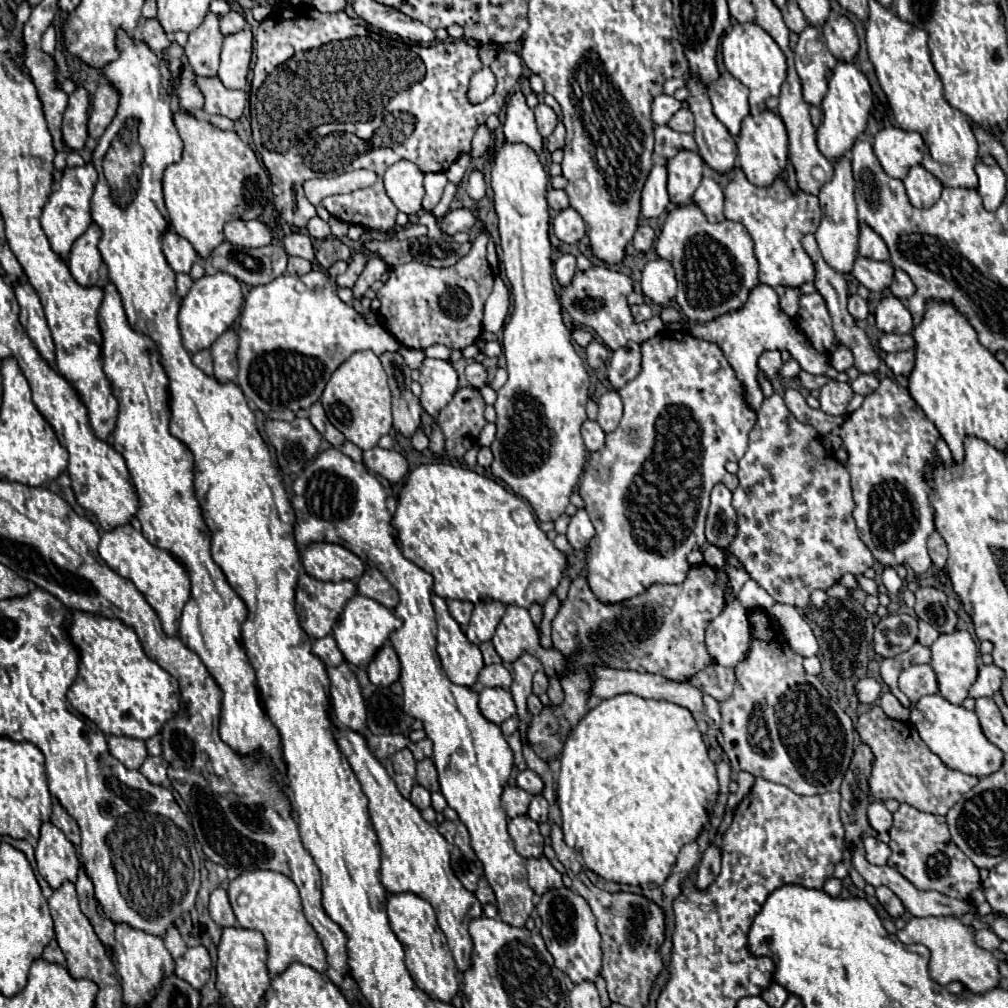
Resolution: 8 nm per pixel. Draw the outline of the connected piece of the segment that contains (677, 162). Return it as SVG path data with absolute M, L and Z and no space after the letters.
M680 150L674 158L666 160L668 170L668 194L670 202L680 206L692 200L692 194L700 186L704 160L694 150Z

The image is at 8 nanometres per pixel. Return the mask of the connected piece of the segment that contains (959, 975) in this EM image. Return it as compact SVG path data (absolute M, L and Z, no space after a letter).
M926 916L926 918L910 918L910 922L898 930L898 938L904 944L924 944L930 950L930 978L938 984L946 986L952 980L962 982L974 994L984 994L996 988L1000 980L998 960L988 952L976 946L974 940L976 930L972 926L964 926L956 916Z

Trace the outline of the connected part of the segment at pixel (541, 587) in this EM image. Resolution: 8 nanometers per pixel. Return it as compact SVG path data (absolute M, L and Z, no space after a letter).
M420 464L410 470L398 494L392 526L396 528L404 556L432 574L432 590L440 598L470 600L474 604L480 600L500 600L506 606L516 604L528 608L532 602L546 602L550 592L558 586L566 566L566 556L538 528L532 506L526 500L512 494L492 478L480 476L462 466Z

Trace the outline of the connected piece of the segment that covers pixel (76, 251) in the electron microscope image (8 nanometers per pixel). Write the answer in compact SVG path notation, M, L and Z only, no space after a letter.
M90 224L90 228L72 244L68 266L74 280L82 286L94 286L98 282L98 270L102 266L102 258L98 252L98 240L102 230L98 224Z

